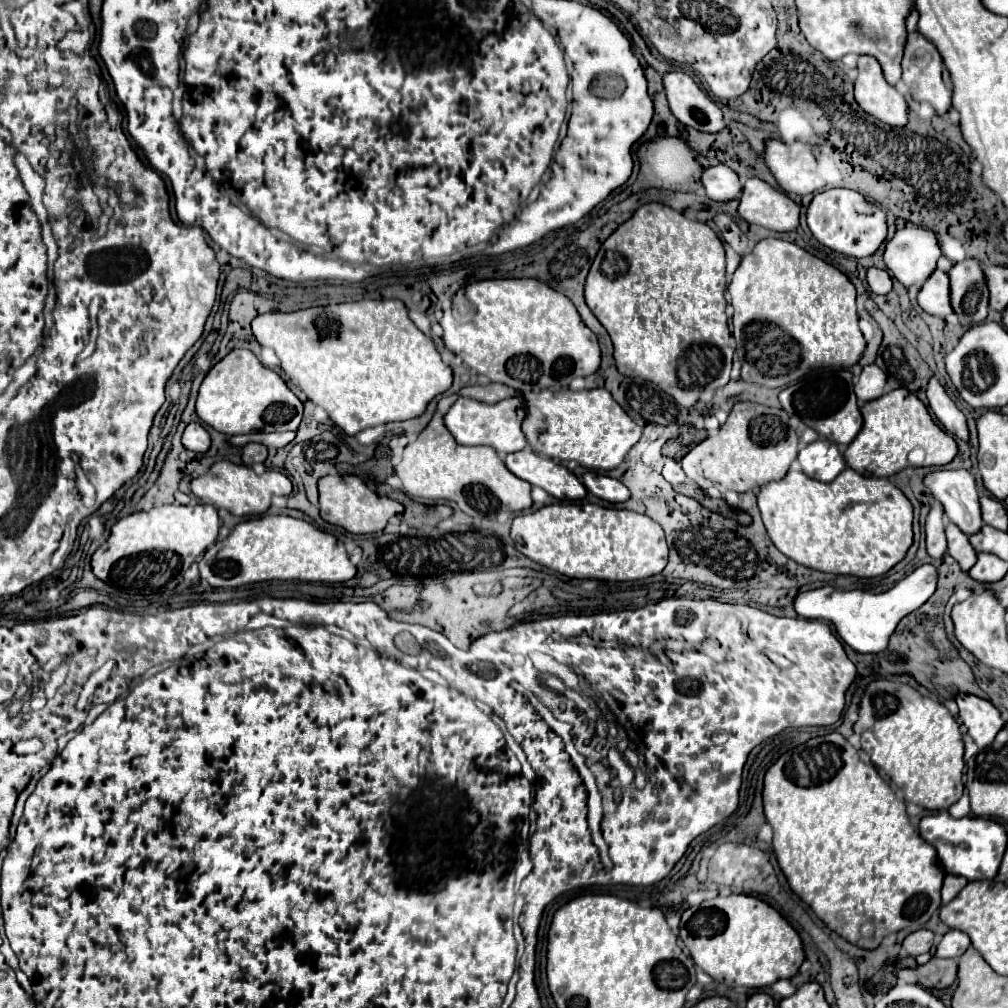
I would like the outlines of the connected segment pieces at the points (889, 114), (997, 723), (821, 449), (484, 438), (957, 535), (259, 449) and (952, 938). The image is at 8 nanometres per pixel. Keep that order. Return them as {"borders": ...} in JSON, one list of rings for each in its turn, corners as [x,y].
{"borders":[[[[860,56],[858,78],[854,84],[854,100],[858,106],[888,126],[908,124],[908,104],[902,94],[892,88],[880,70],[880,64],[872,56]]],[[[958,694],[956,704],[960,708],[958,716],[966,726],[966,732],[980,748],[988,746],[994,736],[1004,728],[1000,710],[990,700],[978,698],[974,694]]],[[[816,440],[802,448],[798,452],[798,462],[806,476],[812,476],[820,482],[834,480],[846,468],[838,446],[830,440]]],[[[458,396],[458,400],[444,414],[444,424],[450,430],[450,434],[456,438],[458,444],[464,444],[464,446],[484,444],[484,446],[492,446],[500,456],[506,456],[510,452],[518,452],[528,446],[528,442],[520,430],[520,422],[522,422],[524,414],[526,414],[524,402],[520,396],[500,400],[496,404],[486,404],[486,402],[480,402],[474,398]]],[[[952,522],[946,526],[946,536],[948,536],[950,556],[962,566],[964,572],[968,572],[976,564],[976,550],[972,548],[968,536]]],[[[248,444],[248,446],[242,448],[242,452],[244,452],[242,460],[244,460],[246,466],[252,466],[254,462],[264,462],[266,456],[268,456],[268,450],[260,444]]],[[[948,930],[936,946],[936,958],[960,958],[964,950],[970,946],[970,938],[964,932]]]]}

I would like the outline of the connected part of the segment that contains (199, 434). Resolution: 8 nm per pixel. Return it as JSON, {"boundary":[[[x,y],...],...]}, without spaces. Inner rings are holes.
{"boundary":[[[192,422],[186,426],[186,430],[182,434],[182,444],[184,444],[184,448],[188,448],[192,452],[204,454],[210,448],[210,434],[198,422]]]}

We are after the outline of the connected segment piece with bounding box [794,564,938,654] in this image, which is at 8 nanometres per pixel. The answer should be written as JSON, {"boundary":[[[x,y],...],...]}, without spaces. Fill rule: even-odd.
{"boundary":[[[934,564],[918,566],[910,576],[900,580],[892,590],[882,594],[870,594],[864,590],[838,590],[832,586],[824,586],[818,590],[810,590],[800,594],[794,600],[794,608],[800,616],[812,620],[826,620],[836,626],[838,636],[862,654],[876,654],[886,650],[888,638],[894,632],[896,624],[916,608],[920,608],[936,590],[938,570]]]}

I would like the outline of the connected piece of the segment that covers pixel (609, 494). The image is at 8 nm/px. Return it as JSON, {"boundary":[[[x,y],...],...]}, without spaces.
{"boundary":[[[586,472],[584,474],[584,486],[588,492],[592,492],[596,498],[606,502],[626,502],[630,498],[630,490],[616,478],[610,478],[600,472]]]}

